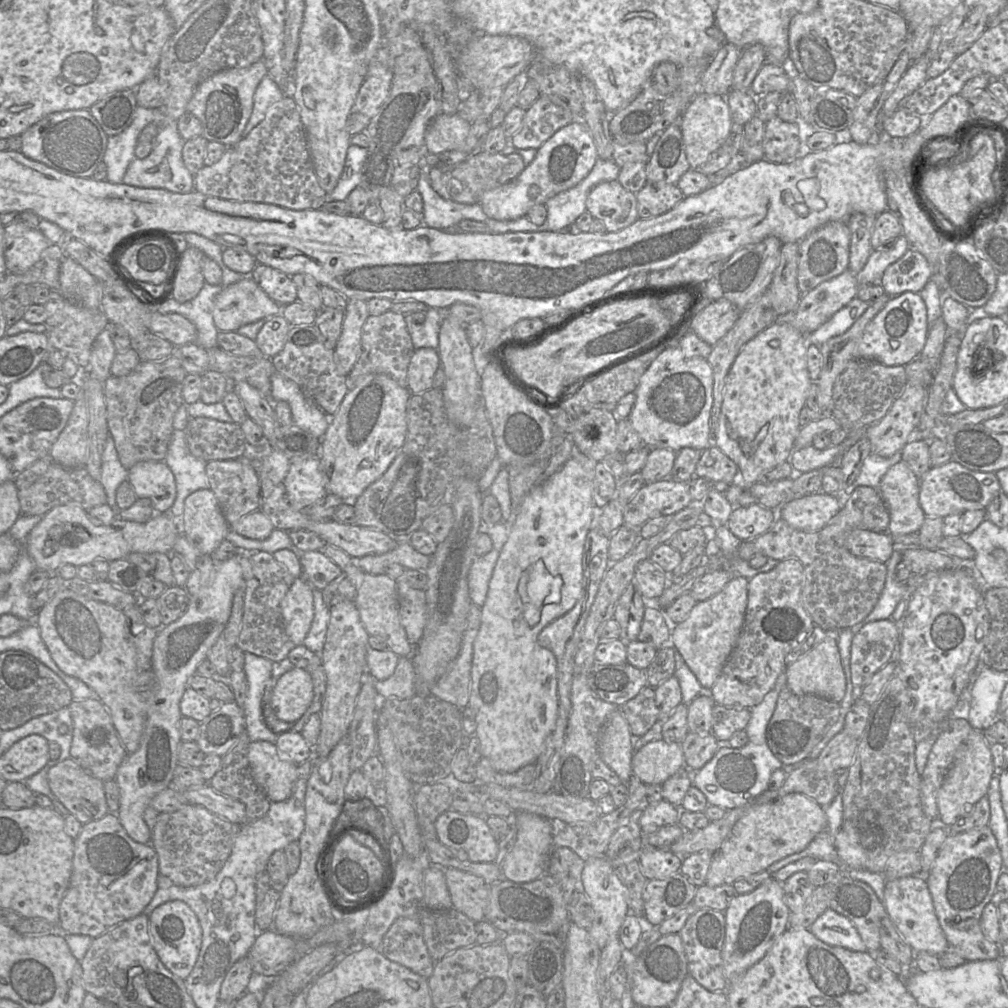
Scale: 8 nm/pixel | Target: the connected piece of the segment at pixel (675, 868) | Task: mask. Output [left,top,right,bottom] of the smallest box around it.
[639,847,682,879]

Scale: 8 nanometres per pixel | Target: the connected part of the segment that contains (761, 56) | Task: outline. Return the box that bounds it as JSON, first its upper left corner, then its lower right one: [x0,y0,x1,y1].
[732,44,766,91]

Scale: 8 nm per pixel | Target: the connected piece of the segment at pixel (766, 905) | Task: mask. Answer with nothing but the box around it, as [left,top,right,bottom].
[722,878,790,985]

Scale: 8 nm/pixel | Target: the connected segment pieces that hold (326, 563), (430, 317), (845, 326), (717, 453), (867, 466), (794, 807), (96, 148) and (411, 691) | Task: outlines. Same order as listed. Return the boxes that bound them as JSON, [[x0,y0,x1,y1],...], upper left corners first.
[[300,551,342,591],[405,307,443,349],[806,297,870,346],[695,445,738,487],[843,452,902,498],[706,793,827,887],[20,109,108,178],[373,656,416,699]]

